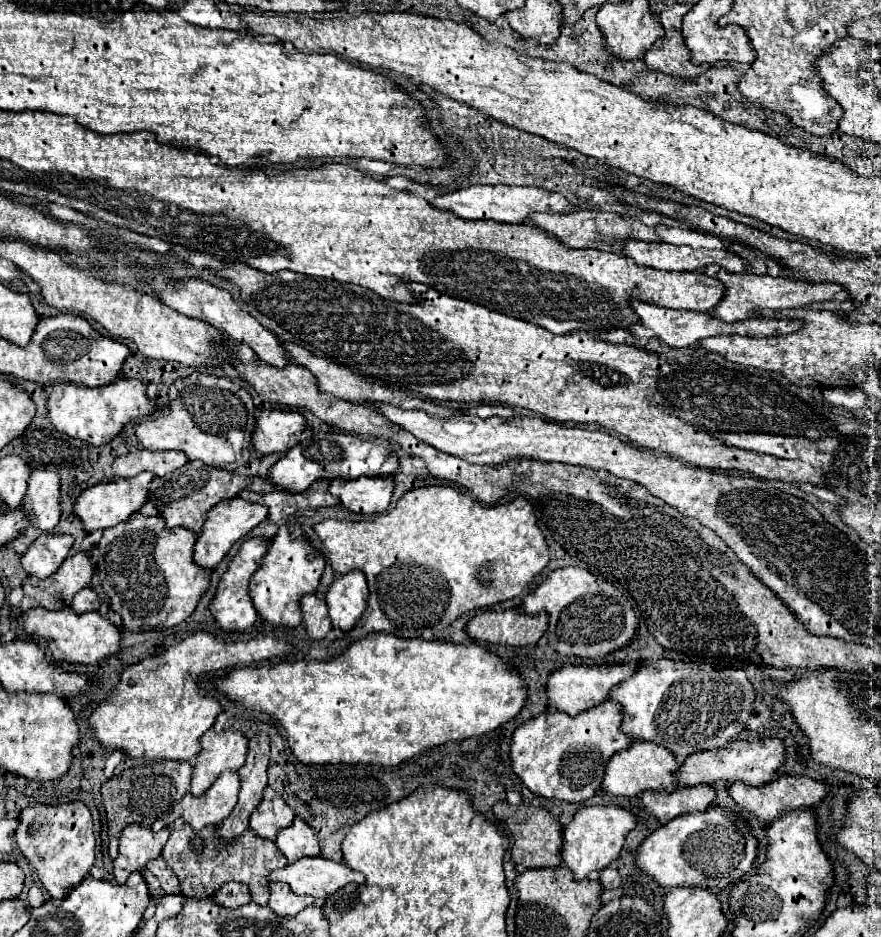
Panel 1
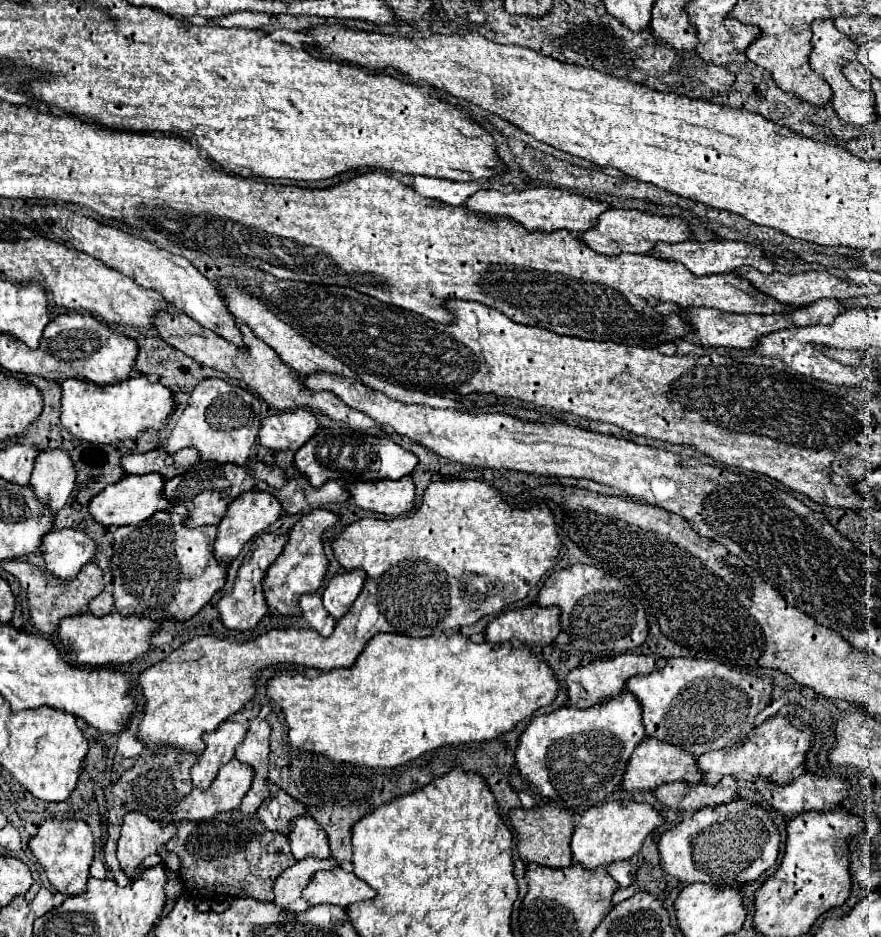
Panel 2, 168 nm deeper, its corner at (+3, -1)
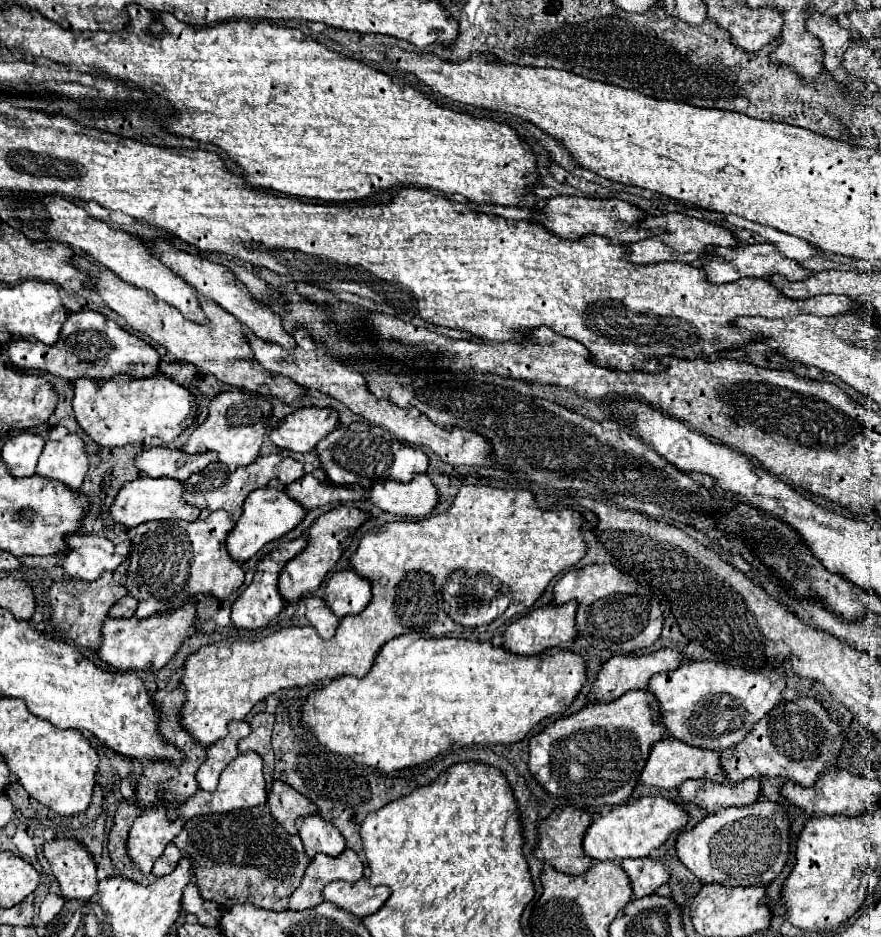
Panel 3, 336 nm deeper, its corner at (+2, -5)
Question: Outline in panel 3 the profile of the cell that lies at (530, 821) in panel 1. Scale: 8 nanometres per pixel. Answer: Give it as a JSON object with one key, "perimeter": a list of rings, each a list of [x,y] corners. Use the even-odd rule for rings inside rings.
{"perimeter":[[[556,807],[548,819],[540,821],[540,841],[538,847],[534,851],[534,855],[540,861],[550,863],[554,869],[568,873],[568,875],[582,875],[590,869],[590,865],[594,865],[594,861],[582,851],[582,839],[584,833],[588,829],[588,825],[592,823],[592,813],[580,807]]]}

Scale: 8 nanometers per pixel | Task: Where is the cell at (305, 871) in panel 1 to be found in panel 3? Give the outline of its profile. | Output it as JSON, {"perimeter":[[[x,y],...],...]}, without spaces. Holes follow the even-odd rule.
{"perimeter":[[[364,877],[356,883],[346,883],[346,881],[334,881],[324,887],[324,899],[354,913],[358,919],[364,919],[372,913],[376,913],[386,899],[390,897],[390,889],[380,885],[374,887],[370,881]]]}

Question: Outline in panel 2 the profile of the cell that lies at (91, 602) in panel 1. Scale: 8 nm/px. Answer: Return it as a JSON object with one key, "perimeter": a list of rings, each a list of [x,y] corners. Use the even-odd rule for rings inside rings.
{"perimeter":[[[105,589],[101,595],[97,595],[95,599],[89,601],[89,613],[93,615],[107,615],[113,611],[113,597],[111,597],[111,591]]]}

